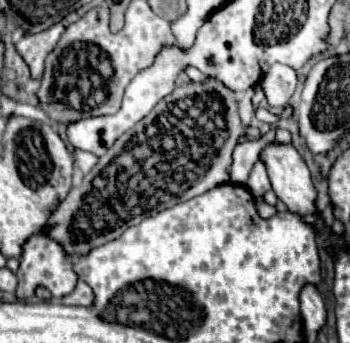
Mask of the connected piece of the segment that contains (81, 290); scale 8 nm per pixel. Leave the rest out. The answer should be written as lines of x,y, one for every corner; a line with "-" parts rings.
78,281
78,285
74,287
72,293
60,297
60,299
52,299
52,303
64,303
64,305
82,305
82,307
88,307
92,305
94,301
94,295
92,295
92,289
84,283
84,281

